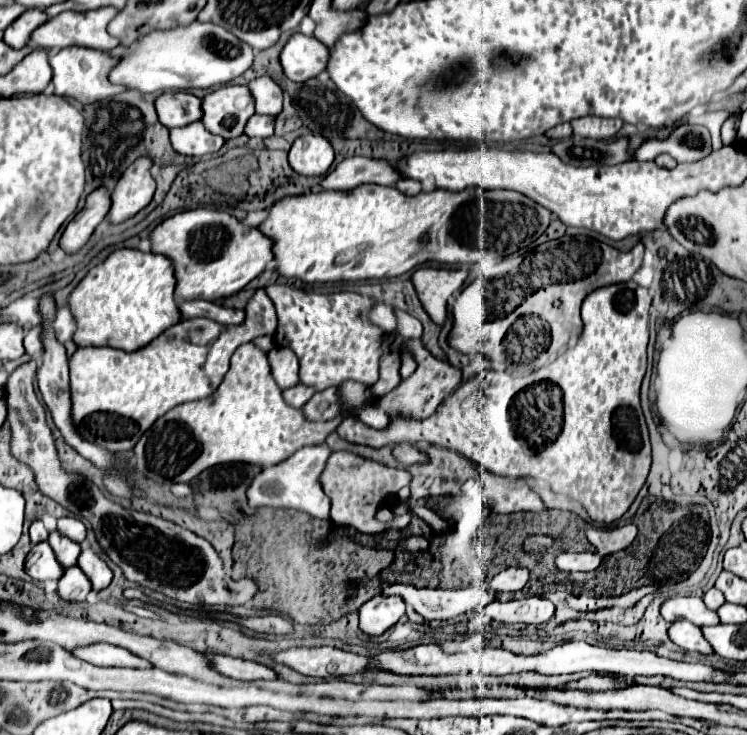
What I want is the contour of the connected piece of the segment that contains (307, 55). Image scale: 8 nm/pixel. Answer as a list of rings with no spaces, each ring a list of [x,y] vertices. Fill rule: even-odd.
[[[301,32],[293,34],[281,52],[281,64],[285,76],[293,82],[305,82],[315,78],[327,68],[329,48],[315,36],[305,36]]]

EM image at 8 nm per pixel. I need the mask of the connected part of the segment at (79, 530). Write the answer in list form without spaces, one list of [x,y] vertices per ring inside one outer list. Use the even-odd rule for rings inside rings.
[[[59,518],[57,520],[57,532],[71,538],[73,542],[85,540],[85,526],[79,518]]]

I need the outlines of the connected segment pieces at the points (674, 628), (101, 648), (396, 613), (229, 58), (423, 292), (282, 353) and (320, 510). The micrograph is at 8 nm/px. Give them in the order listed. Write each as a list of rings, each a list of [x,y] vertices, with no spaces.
[[[677,620],[669,628],[669,638],[681,646],[683,650],[689,652],[699,652],[699,654],[713,654],[711,644],[705,640],[703,632],[699,626],[687,622],[687,620]]]
[[[91,644],[77,648],[73,652],[77,658],[83,658],[85,662],[93,666],[127,666],[127,668],[151,668],[151,662],[145,658],[139,658],[125,648],[111,646],[111,644]]]
[[[373,596],[359,608],[359,628],[369,636],[381,636],[405,614],[399,596]]]
[[[193,22],[185,28],[157,30],[143,36],[129,48],[113,48],[109,54],[121,58],[109,80],[139,92],[175,92],[227,84],[249,70],[255,60],[255,52],[249,44],[243,44],[225,28],[209,22]]]
[[[419,268],[415,270],[411,282],[415,286],[417,298],[423,304],[423,310],[431,316],[435,324],[443,324],[447,318],[447,298],[461,288],[469,274],[469,268],[459,270],[445,268]]]
[[[271,350],[267,352],[267,358],[279,388],[285,390],[299,384],[299,360],[292,350]]]
[[[319,444],[319,446],[305,446],[301,450],[297,450],[293,456],[289,456],[287,460],[283,460],[281,464],[269,466],[265,470],[261,470],[251,486],[247,488],[247,498],[249,498],[249,506],[257,508],[257,506],[273,506],[273,508],[293,508],[293,510],[301,510],[311,514],[313,518],[319,520],[329,520],[329,500],[321,490],[319,484],[319,474],[327,462],[327,456],[331,454],[327,444]]]

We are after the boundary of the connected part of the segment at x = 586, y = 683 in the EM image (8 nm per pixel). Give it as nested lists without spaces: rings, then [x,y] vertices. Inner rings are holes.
[[[587,676],[583,680],[577,680],[577,682],[571,682],[571,684],[565,684],[561,688],[581,688],[581,690],[617,690],[617,688],[625,688],[627,684],[625,682],[617,682],[615,678],[609,678],[609,676]]]

